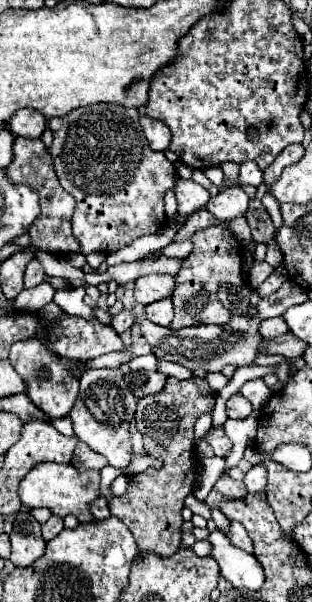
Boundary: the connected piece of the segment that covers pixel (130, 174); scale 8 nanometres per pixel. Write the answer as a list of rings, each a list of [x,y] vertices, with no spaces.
[[[97,103],[89,107],[79,107],[65,117],[49,119],[53,131],[53,143],[49,147],[55,173],[77,201],[73,213],[73,235],[81,245],[81,253],[89,255],[93,251],[113,253],[125,245],[131,245],[137,237],[161,231],[167,225],[163,197],[173,189],[177,181],[175,165],[163,155],[149,149],[149,143],[139,125],[137,109],[129,109],[115,103]]]

